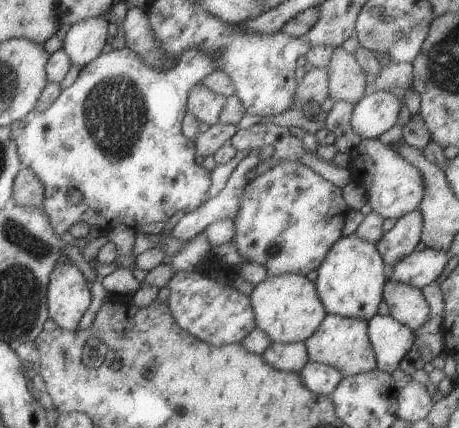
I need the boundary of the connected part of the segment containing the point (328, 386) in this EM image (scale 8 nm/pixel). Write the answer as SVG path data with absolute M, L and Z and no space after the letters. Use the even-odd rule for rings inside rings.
M310 361L304 365L304 368L299 373L302 384L310 392L320 394L320 396L330 396L343 379L342 374L336 368Z

